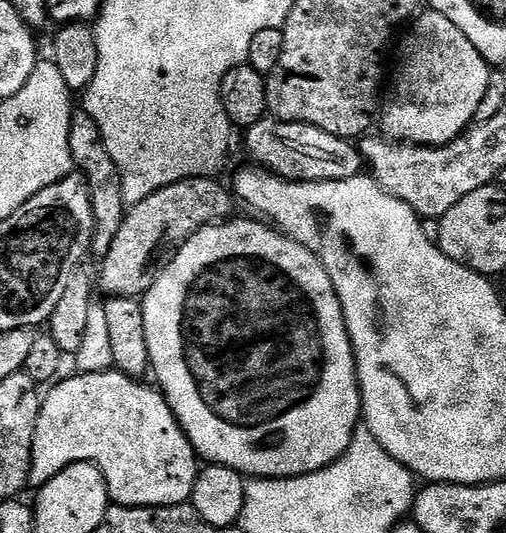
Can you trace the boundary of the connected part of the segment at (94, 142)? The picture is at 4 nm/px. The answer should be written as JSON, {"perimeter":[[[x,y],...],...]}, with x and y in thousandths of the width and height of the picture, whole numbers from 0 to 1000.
{"perimeter":[[[164,208],[138,214],[134,238],[134,283],[142,283],[152,323],[168,332],[182,377],[182,411],[186,413],[186,439],[178,450],[176,480],[200,486],[213,478],[221,465],[221,448],[229,448],[229,433],[237,433],[237,418],[249,409],[251,386],[239,358],[239,321],[231,317],[213,276],[200,257],[198,242],[178,216]]]}

